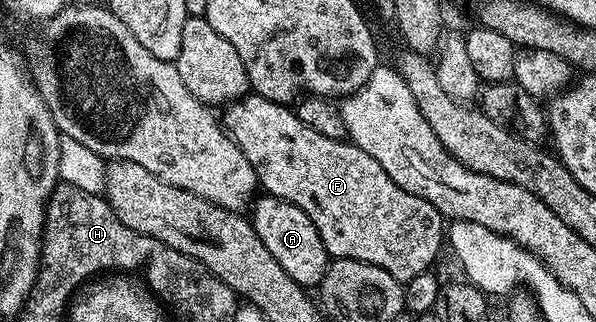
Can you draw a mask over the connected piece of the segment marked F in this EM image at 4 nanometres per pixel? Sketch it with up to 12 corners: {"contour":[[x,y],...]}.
{"contour":[[248,94],[221,123],[328,257],[400,282],[445,217],[377,158]]}

